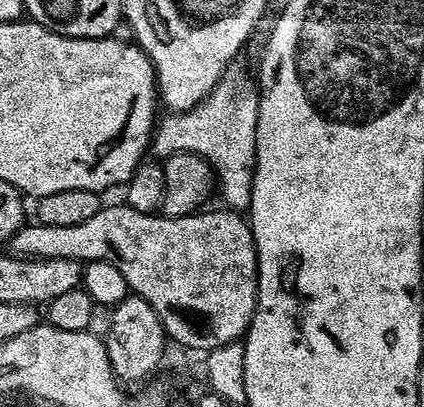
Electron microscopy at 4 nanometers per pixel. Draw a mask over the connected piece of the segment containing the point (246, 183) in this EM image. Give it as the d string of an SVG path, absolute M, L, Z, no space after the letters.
M231 68L223 74L221 80L214 85L212 92L198 106L179 113L177 116L166 116L157 123L150 140L149 153L155 159L165 160L174 154L199 154L210 163L217 181L222 186L221 205L227 210L249 211L252 200L251 184L254 183L254 165L256 164L256 124L260 117L258 90L246 83L246 74L237 68Z

